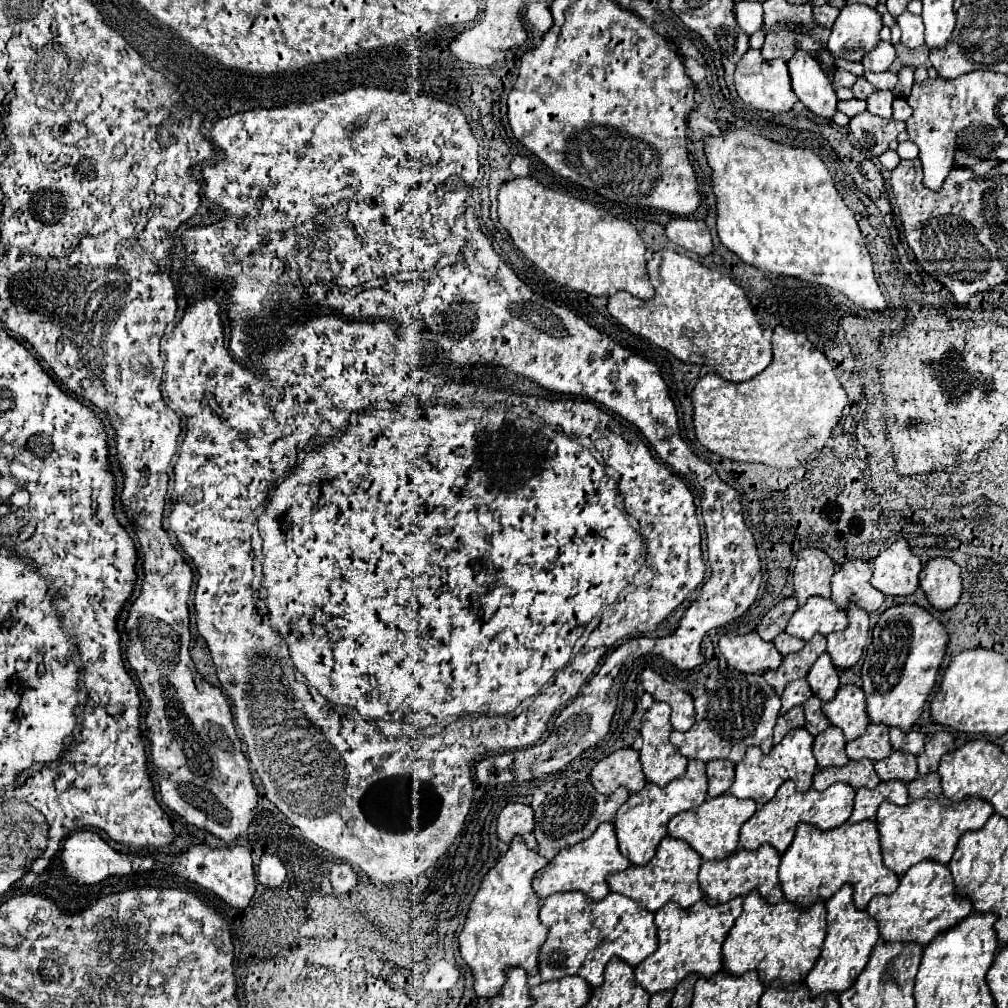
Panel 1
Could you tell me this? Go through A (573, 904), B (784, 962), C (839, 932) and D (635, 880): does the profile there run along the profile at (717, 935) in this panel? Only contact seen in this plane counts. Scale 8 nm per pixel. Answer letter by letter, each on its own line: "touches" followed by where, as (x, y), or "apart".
A: touches (657, 942)
B: touches (727, 934)
C: apart
D: touches (679, 904)

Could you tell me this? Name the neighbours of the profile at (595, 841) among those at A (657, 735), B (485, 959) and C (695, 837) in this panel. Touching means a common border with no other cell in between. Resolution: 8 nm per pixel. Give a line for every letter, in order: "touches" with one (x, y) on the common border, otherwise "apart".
A: apart
B: touches (532, 880)
C: apart

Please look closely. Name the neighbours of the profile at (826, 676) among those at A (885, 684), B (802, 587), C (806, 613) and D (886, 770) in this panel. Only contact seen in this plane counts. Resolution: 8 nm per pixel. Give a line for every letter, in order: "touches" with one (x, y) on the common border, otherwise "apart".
A: apart
B: apart
C: apart
D: apart

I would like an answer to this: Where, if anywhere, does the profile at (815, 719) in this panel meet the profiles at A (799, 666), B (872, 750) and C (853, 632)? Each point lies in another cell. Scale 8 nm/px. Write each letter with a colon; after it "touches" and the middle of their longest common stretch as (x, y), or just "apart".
A: apart
B: apart
C: apart

